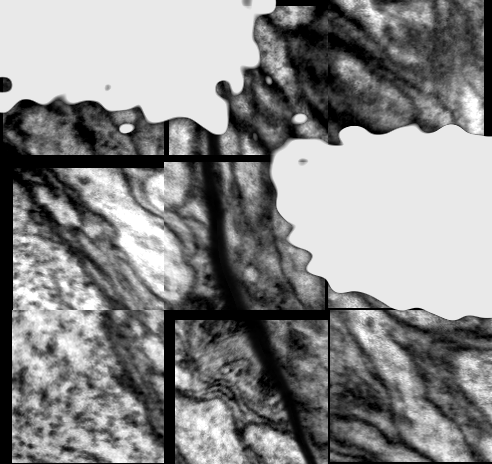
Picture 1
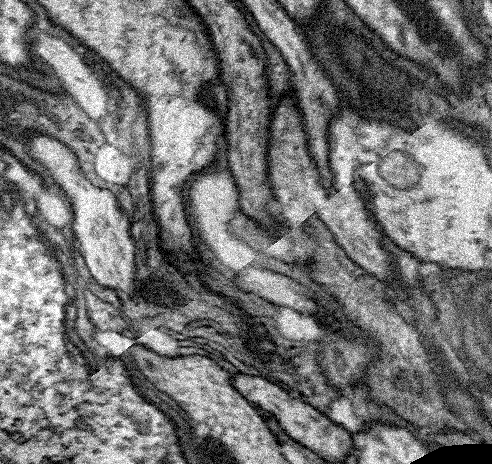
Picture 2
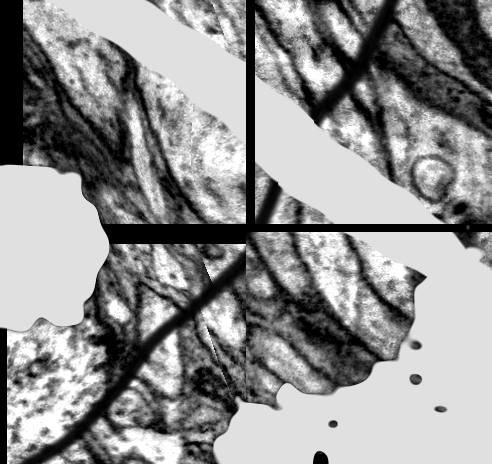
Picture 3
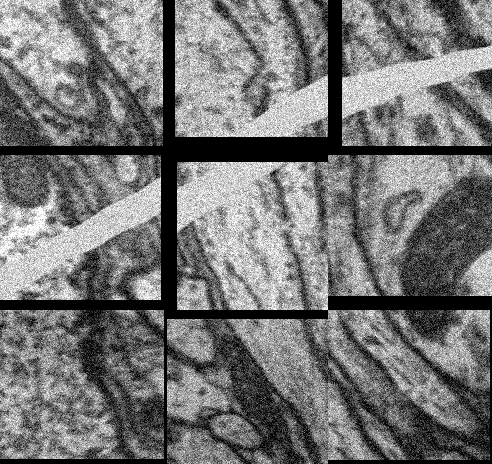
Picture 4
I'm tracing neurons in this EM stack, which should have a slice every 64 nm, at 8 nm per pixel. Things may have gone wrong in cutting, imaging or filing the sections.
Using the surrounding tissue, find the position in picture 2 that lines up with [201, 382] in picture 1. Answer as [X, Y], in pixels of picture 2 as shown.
[172, 337]

